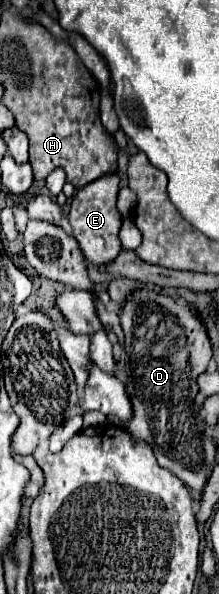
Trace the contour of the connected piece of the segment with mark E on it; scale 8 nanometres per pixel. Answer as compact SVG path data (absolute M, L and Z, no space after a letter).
M105 174L105 176L97 178L95 182L79 188L71 202L69 222L73 226L73 236L77 238L87 262L91 262L95 266L111 262L121 252L121 242L117 238L119 228L121 228L121 216L115 206L117 192L119 192L119 176Z

